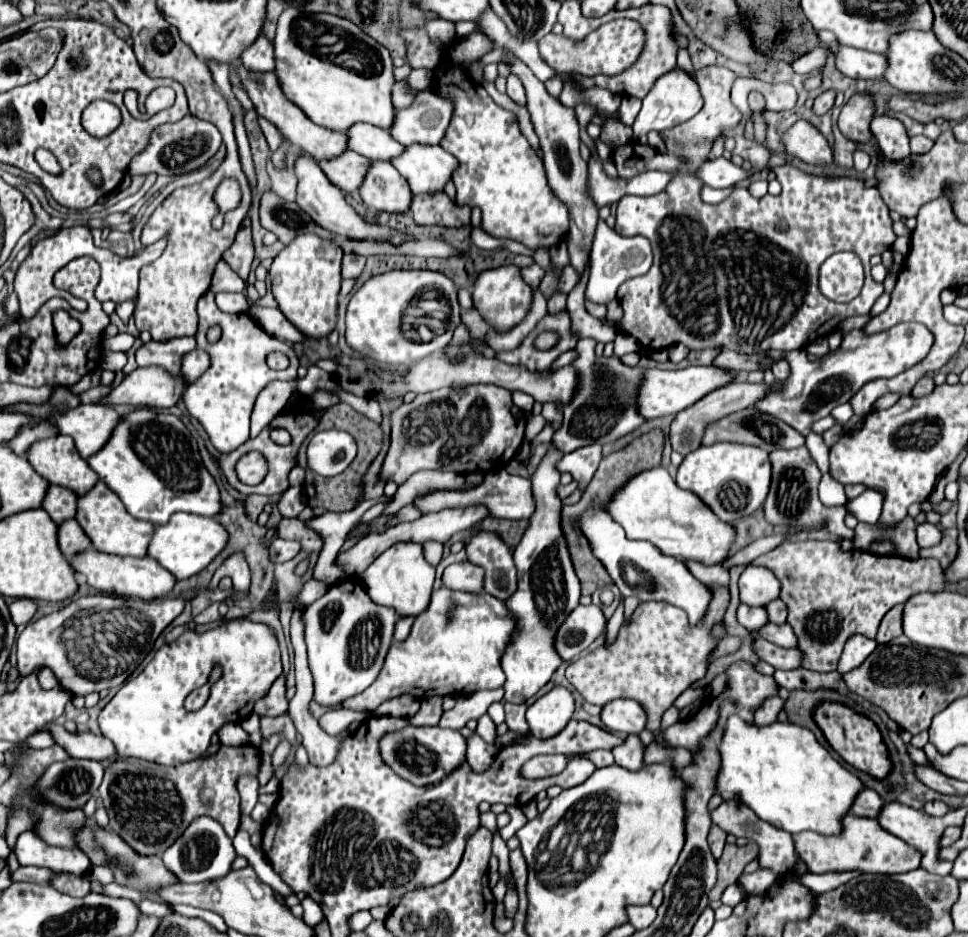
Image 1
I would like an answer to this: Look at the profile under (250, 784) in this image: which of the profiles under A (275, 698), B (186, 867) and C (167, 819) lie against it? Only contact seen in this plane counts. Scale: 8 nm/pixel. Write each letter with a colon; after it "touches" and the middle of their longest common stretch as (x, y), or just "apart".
A: apart
B: apart
C: touches (237, 790)

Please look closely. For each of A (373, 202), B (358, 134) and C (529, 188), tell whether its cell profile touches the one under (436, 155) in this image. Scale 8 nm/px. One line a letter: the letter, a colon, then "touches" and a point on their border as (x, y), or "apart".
A: touches (402, 176)
B: touches (399, 155)
C: touches (453, 156)

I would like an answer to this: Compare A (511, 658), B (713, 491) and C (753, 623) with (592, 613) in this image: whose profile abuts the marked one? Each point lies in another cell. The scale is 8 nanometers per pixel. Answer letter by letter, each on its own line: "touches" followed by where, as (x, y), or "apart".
A: touches (555, 635)
B: apart
C: apart

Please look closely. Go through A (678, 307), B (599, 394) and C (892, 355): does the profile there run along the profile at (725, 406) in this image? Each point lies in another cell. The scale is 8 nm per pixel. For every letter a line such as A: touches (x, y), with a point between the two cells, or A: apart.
A: apart
B: apart
C: touches (768, 393)

